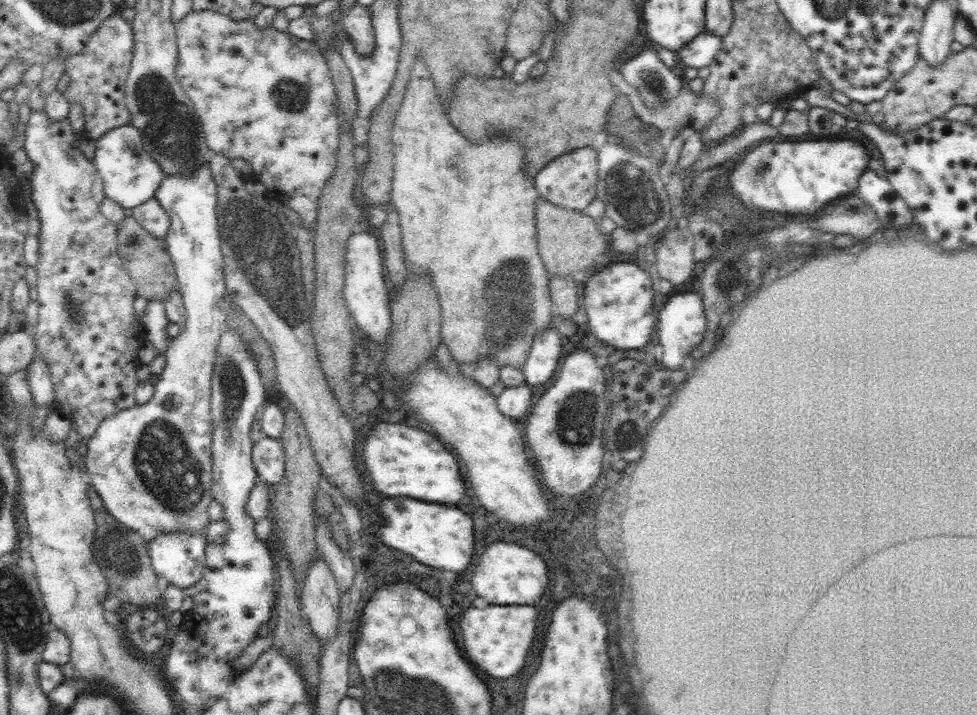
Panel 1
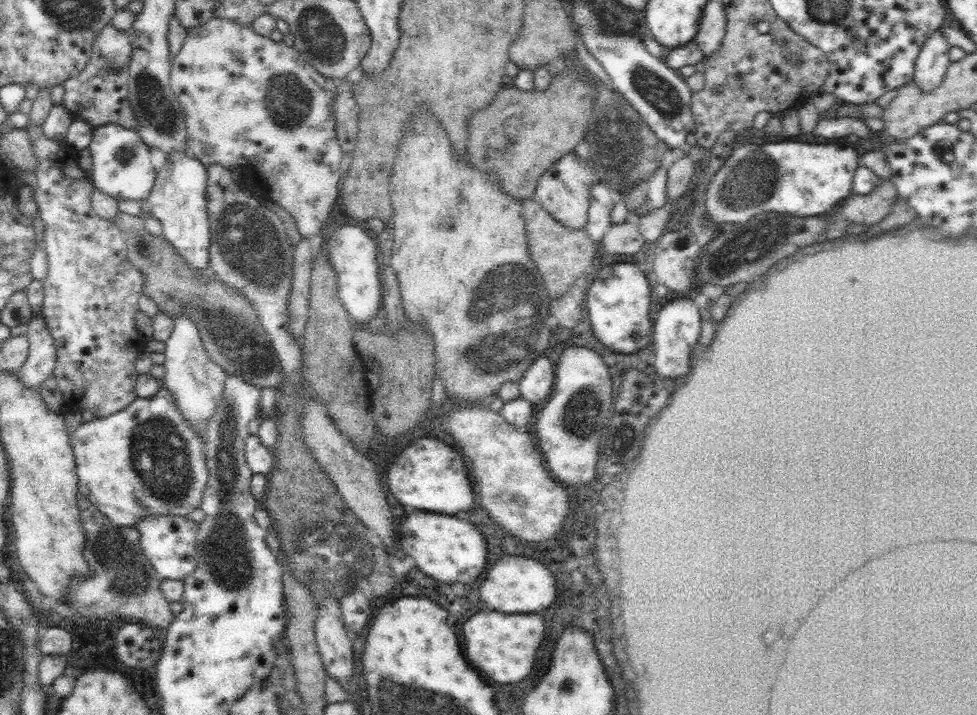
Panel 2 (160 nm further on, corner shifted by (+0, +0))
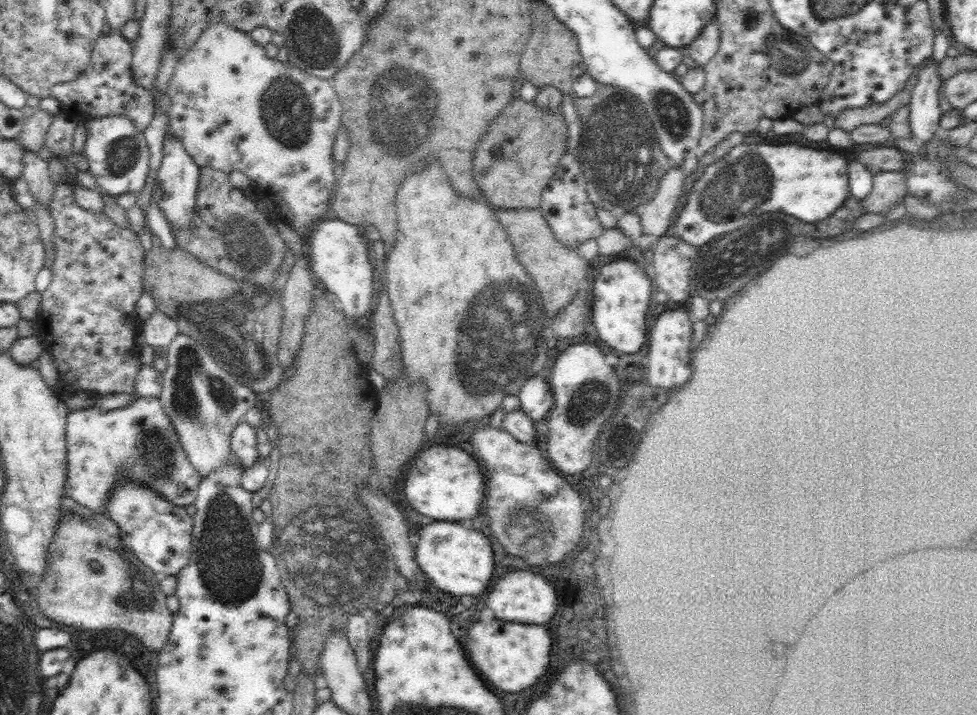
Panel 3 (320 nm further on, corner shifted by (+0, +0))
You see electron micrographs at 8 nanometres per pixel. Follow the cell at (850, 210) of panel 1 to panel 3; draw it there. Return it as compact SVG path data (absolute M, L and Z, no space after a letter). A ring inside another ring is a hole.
M904 170L875 174L871 193L861 200L861 212L888 211L892 204L902 203L907 193Z

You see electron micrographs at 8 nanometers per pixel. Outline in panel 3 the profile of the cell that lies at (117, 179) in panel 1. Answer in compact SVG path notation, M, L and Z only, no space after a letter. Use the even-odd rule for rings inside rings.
M122 115L96 117L86 122L85 127L87 133L83 154L88 160L90 174L100 186L98 190L114 197L126 193L139 194L148 178L149 170L149 146L144 133L137 129L131 118Z

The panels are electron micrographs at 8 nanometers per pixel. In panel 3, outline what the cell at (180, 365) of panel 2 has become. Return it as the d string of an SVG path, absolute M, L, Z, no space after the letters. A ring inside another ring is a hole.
M181 331L162 352L167 369L162 375L163 385L158 397L172 420L188 460L204 479L234 456L231 432L244 419L247 410L259 405L257 393L222 368L200 342Z

